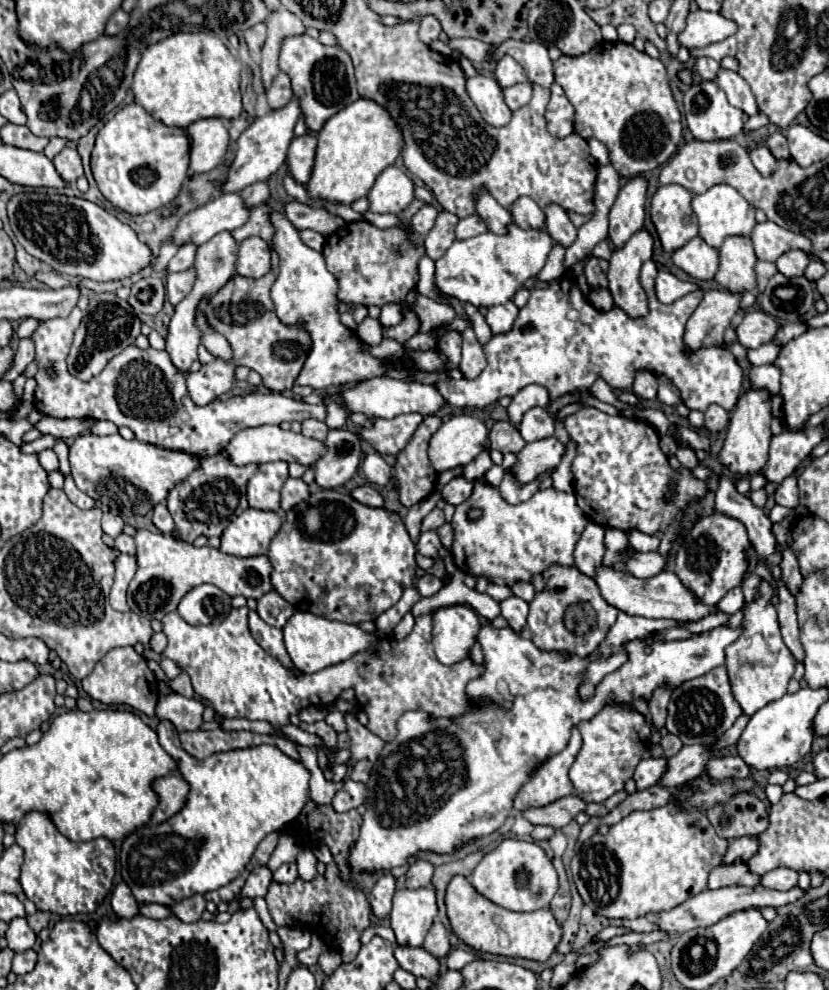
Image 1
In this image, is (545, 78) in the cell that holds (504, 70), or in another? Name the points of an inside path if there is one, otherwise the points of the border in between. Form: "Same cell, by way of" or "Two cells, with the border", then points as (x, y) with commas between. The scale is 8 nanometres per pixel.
Two cells, with the border (493, 62), (499, 61), (504, 55), (510, 56), (511, 58), (513, 58), (513, 60), (516, 60), (525, 69), (528, 81)

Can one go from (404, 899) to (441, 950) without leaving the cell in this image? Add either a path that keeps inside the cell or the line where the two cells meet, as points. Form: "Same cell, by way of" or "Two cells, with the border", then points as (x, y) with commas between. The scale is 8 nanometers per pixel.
Two cells, with the border (422, 946), (424, 944), (426, 935), (429, 933), (431, 926), (434, 924), (434, 921), (437, 918)

